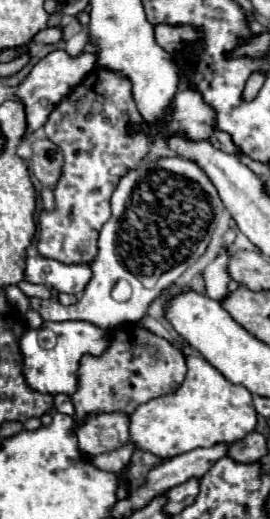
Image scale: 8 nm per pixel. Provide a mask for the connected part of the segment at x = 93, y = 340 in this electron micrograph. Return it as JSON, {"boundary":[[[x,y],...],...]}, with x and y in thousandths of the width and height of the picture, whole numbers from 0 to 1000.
{"boundary":[[[230,618],[230,622],[185,622],[185,634],[207,642],[207,669],[200,672],[156,672],[141,661],[141,638],[104,634],[74,653],[74,676],[89,684],[89,726],[104,742],[148,757],[185,761],[267,761],[289,746],[289,703],[311,684],[370,688],[393,669],[407,665],[415,638],[356,630],[326,618]]]}

